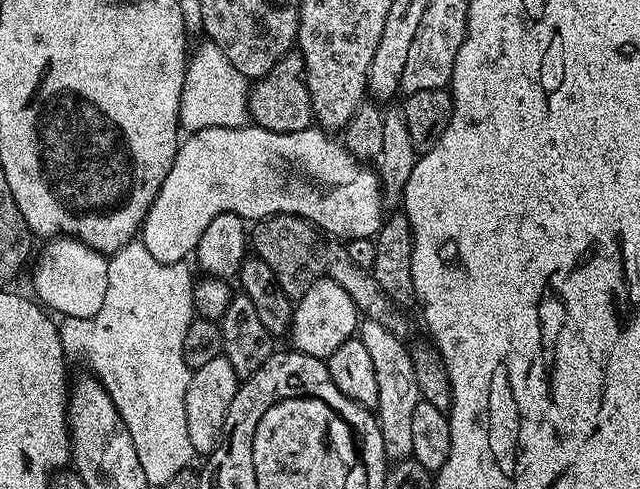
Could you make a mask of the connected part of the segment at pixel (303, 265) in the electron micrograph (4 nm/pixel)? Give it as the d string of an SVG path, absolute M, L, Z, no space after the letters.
M268 215L260 220L251 231L251 247L263 261L267 261L267 269L275 273L275 281L279 281L279 289L287 293L291 300L298 300L311 289L317 279L322 278L323 263L319 258L319 243L313 224L297 215Z

